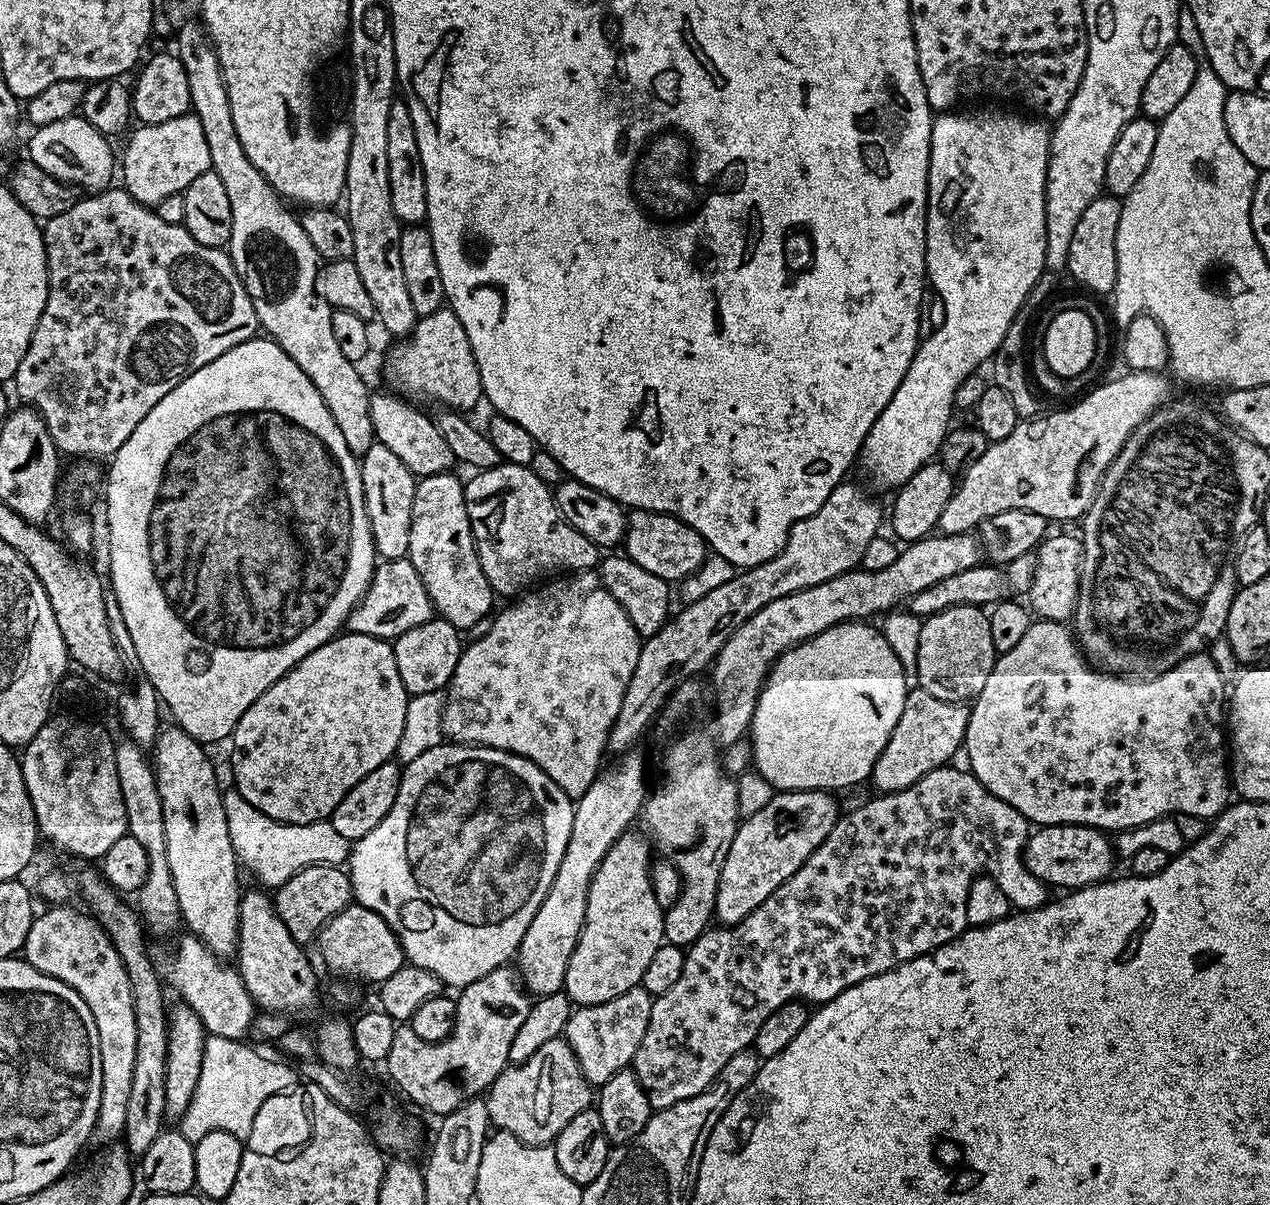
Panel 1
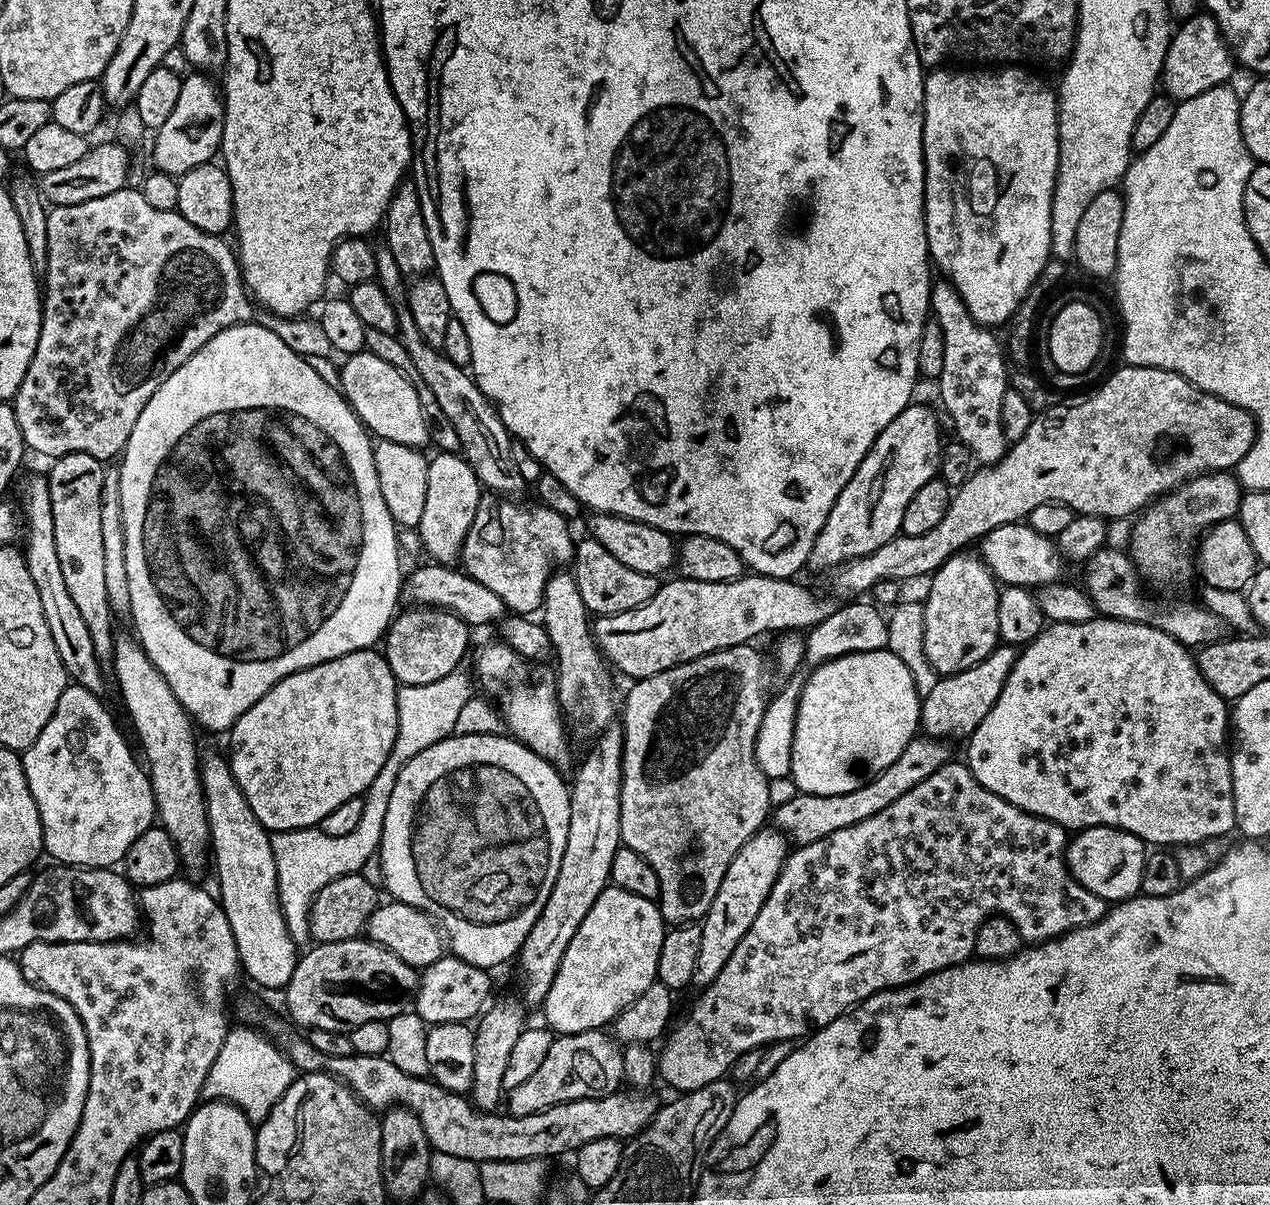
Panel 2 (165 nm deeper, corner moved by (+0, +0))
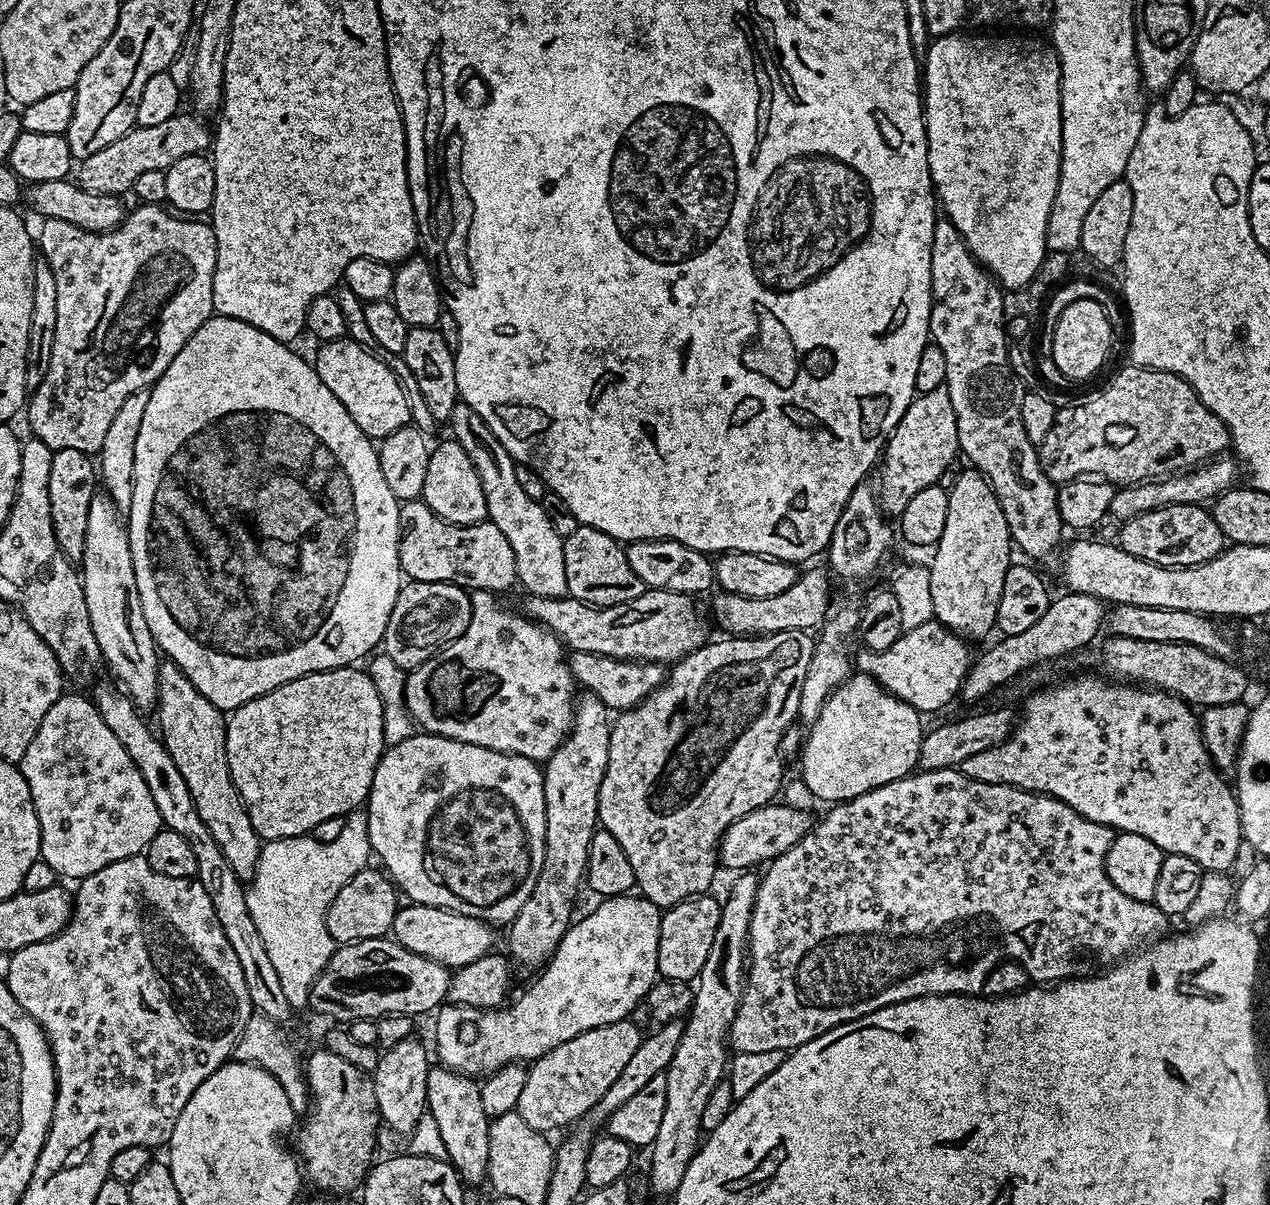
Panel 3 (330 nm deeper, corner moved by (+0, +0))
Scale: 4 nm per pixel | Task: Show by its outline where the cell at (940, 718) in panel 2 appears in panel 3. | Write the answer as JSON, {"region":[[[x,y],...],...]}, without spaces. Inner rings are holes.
{"region":[[[1068,590],[1065,593],[1065,596],[1060,596],[1057,600],[1055,597],[1049,603],[1046,614],[1042,614],[1034,626],[1029,626],[1022,634],[1000,638],[997,644],[990,645],[977,660],[975,657],[964,673],[959,695],[968,700],[984,700],[995,688],[1010,683],[1019,672],[1024,672],[1035,664],[1044,664],[1047,660],[1056,660],[1059,656],[1068,656],[1071,652],[1086,647],[1099,634],[1100,628],[1102,632],[1106,624],[1105,601],[1081,592]]]}

